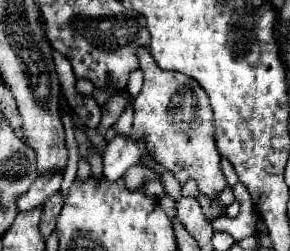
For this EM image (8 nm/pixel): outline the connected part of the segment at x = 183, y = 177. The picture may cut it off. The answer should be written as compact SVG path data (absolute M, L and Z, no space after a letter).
M146 47L138 49L140 69L144 73L142 93L132 103L134 109L134 127L132 137L144 139L144 153L150 155L156 163L168 169L180 183L194 179L198 183L200 193L212 199L210 211L206 218L210 221L224 215L224 209L215 199L216 195L228 187L222 167L220 155L214 143L214 117L210 109L208 95L204 89L190 77L176 71L162 71Z

